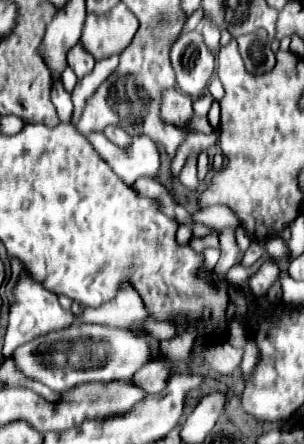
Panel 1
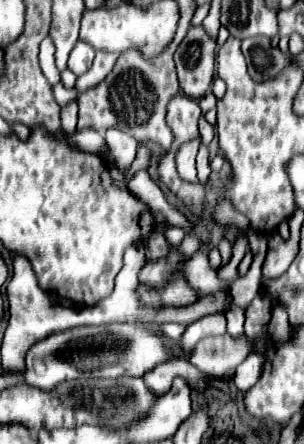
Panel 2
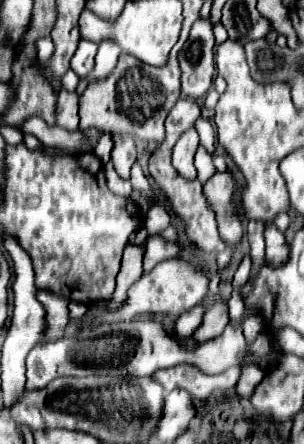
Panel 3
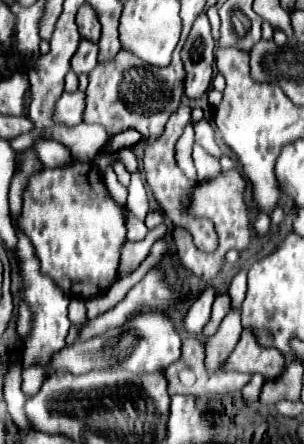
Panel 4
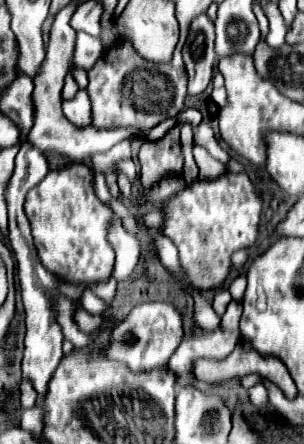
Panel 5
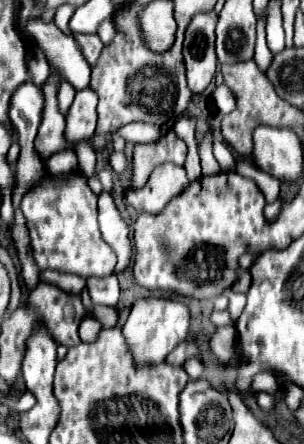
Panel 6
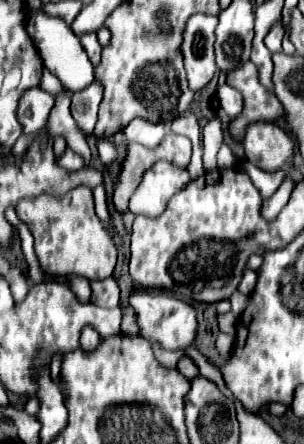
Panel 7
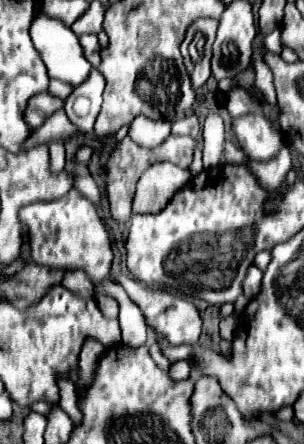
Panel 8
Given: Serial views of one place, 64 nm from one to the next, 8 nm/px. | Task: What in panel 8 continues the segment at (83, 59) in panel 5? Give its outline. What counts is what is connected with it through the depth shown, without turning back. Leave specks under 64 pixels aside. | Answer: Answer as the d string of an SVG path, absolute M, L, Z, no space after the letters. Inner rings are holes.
M84 34L84 36L80 36L80 44L82 44L86 60L94 68L98 68L100 66L100 42L98 42L98 38L94 34Z

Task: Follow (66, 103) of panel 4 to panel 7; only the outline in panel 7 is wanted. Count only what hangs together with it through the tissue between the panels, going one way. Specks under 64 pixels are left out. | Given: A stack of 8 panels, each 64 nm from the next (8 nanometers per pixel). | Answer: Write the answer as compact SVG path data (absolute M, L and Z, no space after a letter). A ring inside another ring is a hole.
M96 80L88 88L72 94L72 104L70 104L72 118L76 120L78 128L86 136L90 136L94 132L100 102L102 102L102 84L96 82Z

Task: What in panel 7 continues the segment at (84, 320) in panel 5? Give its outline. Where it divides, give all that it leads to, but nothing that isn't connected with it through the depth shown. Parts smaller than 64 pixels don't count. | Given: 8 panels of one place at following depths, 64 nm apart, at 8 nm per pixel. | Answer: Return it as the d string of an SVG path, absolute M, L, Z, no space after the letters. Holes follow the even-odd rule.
M84 328L80 336L80 346L84 352L94 352L100 346L100 336L94 332L94 328Z

